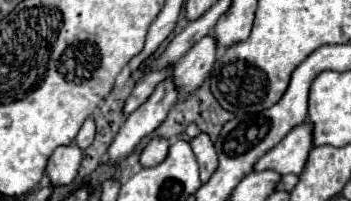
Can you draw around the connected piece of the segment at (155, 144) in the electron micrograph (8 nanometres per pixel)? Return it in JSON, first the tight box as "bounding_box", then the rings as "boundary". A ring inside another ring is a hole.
{"bounding_box":[140,137,170,167],"boundary":[[[164,137],[150,139],[148,145],[140,153],[140,165],[142,167],[154,167],[154,165],[162,163],[166,159],[166,155],[168,155],[168,147],[170,147],[170,143]]]}

